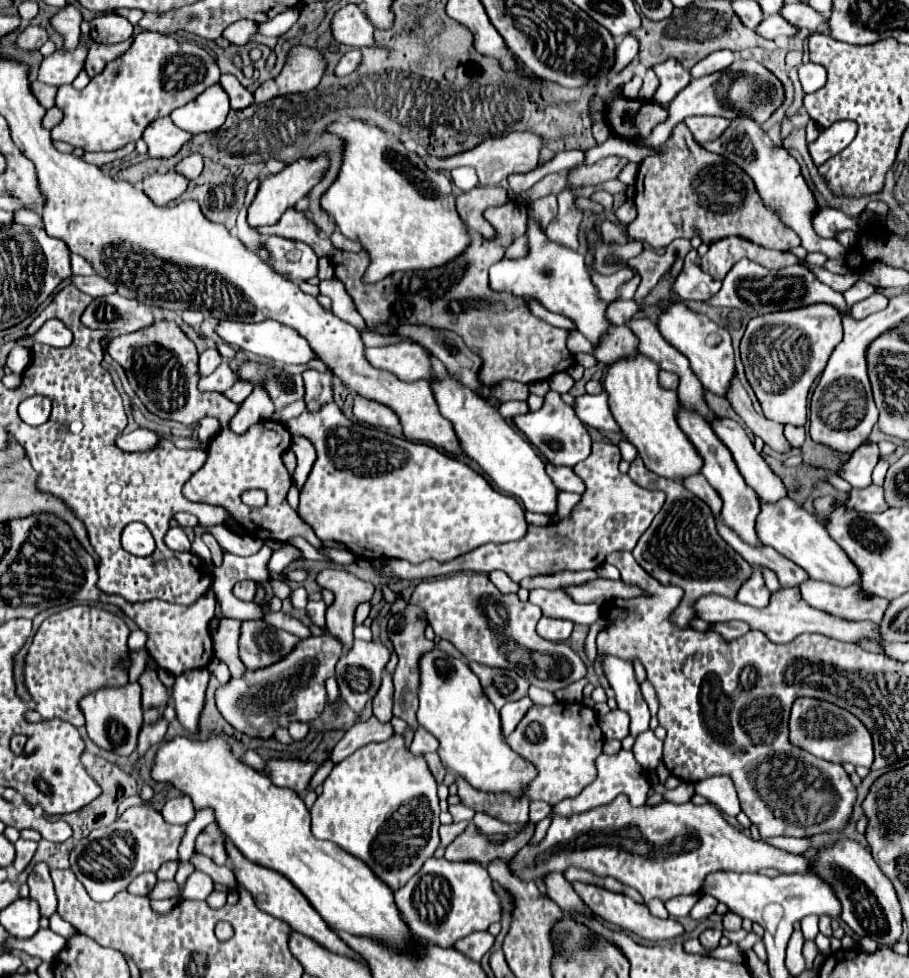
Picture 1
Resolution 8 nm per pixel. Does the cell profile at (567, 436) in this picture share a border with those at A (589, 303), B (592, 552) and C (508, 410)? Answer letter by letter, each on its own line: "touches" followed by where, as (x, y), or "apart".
A: apart
B: touches (588, 456)
C: touches (521, 414)

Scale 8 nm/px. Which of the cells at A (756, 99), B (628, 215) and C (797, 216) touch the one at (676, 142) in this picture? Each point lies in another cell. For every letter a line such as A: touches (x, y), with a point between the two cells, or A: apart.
A: touches (670, 136)
B: touches (635, 208)
C: touches (755, 188)

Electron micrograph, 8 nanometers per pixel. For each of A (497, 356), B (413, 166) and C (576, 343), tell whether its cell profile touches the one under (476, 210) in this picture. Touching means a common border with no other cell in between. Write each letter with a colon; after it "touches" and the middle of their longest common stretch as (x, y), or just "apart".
A: touches (487, 222)
B: touches (459, 215)
C: apart

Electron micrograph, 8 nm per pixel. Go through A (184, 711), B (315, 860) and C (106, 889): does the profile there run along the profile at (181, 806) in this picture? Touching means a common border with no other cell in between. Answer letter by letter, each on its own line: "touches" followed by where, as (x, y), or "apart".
A: apart
B: touches (191, 801)
C: touches (169, 822)

